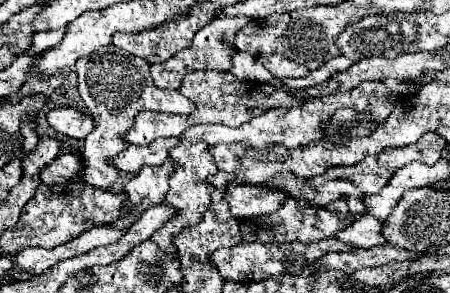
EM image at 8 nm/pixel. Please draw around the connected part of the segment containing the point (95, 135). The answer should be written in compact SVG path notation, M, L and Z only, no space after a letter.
M114 45L100 49L98 53L92 53L88 57L82 57L76 63L78 73L78 91L86 107L90 109L90 115L96 117L96 129L86 137L84 141L84 181L92 187L110 191L116 183L116 169L108 165L108 157L114 157L120 153L128 141L122 139L124 133L130 131L134 117L142 111L156 111L156 113L172 113L172 115L190 115L196 105L186 99L180 91L168 91L168 89L154 89L152 77L150 77L150 63L142 57L132 57L130 53L120 53Z

